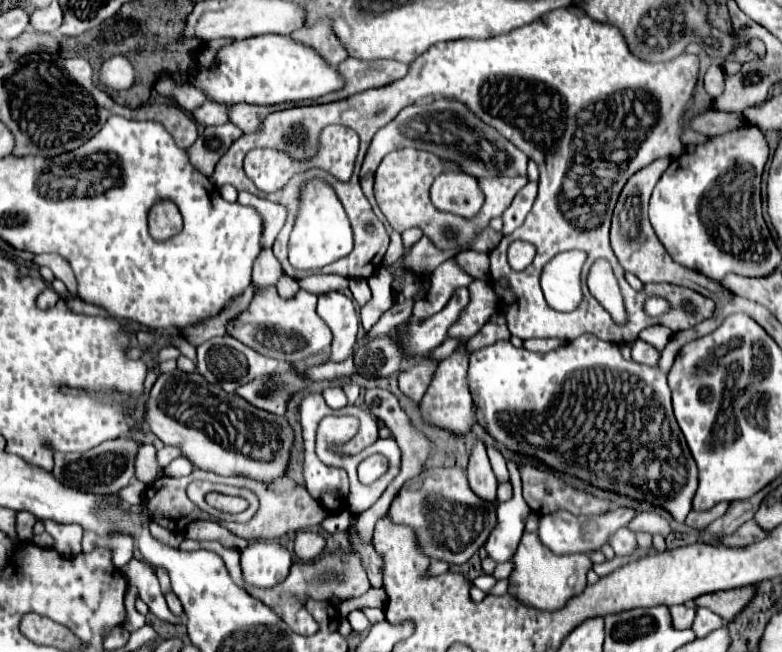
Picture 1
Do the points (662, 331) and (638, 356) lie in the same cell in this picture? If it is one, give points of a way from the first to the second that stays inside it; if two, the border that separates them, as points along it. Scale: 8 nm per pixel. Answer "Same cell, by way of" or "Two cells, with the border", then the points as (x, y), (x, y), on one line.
Two cells, with the border (638, 339), (647, 342), (648, 344), (650, 344), (650, 346), (653, 346), (659, 353), (661, 353)

